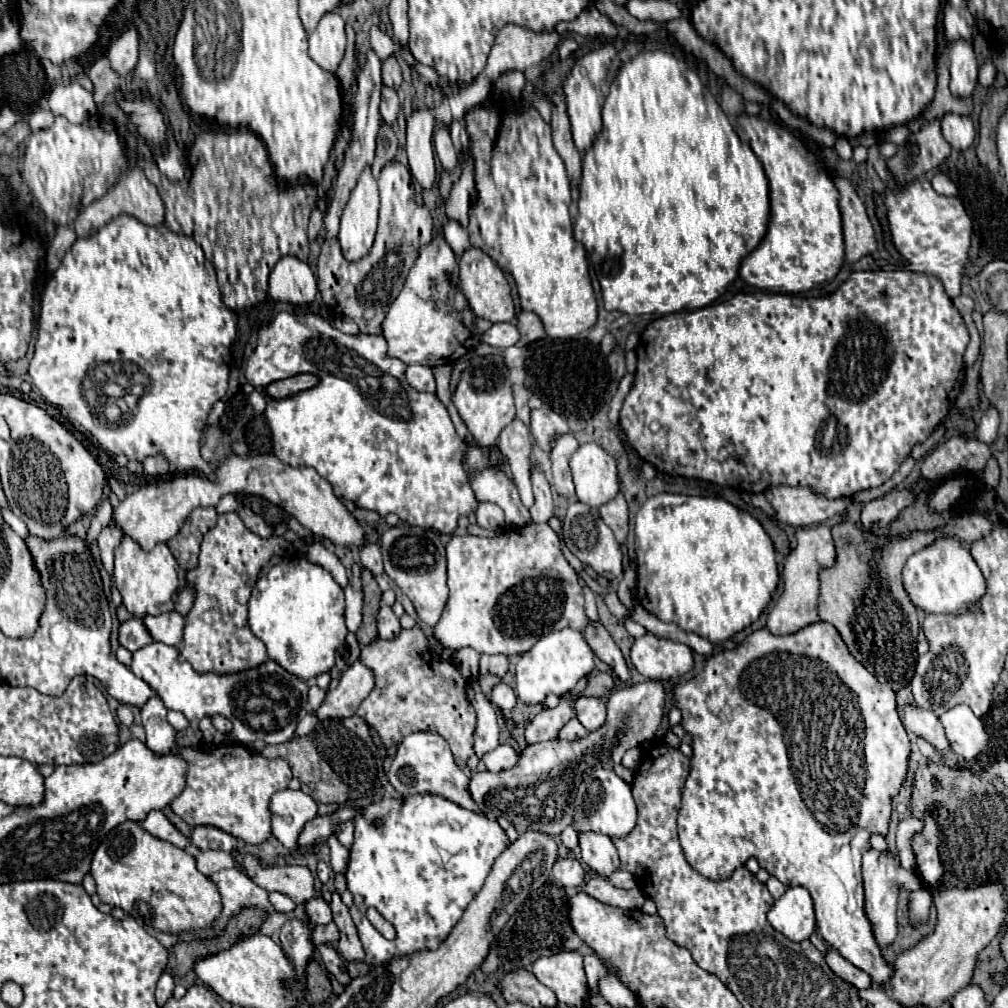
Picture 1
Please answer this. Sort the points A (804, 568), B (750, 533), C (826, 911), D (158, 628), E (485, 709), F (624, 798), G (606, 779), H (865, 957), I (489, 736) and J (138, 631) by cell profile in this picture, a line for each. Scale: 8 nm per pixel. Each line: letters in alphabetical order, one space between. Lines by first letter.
A
B
C H
D
E I
F G
J

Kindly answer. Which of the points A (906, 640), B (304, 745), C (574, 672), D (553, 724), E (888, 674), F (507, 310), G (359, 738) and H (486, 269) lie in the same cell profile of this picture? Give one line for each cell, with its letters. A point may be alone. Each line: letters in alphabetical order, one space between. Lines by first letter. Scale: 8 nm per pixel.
A E
B G
C
D
F H

